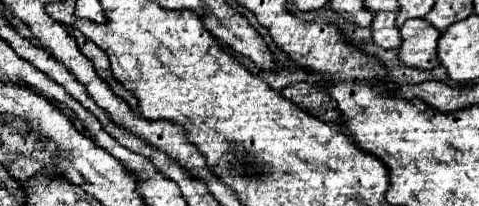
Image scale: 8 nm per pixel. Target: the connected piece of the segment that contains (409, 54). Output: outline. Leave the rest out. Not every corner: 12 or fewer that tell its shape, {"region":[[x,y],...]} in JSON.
{"region":[[425,19],[401,27],[399,61],[405,67],[439,65],[439,31]]}

